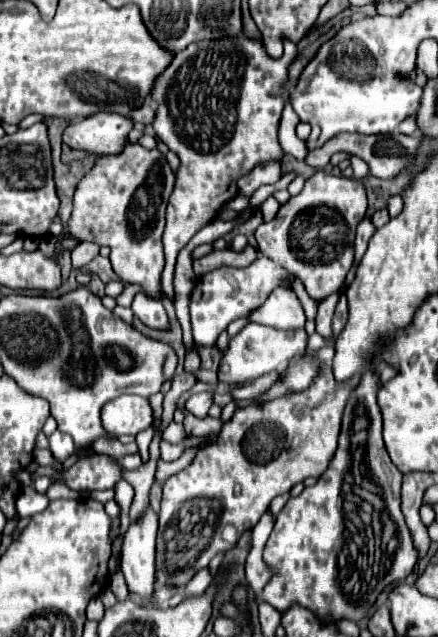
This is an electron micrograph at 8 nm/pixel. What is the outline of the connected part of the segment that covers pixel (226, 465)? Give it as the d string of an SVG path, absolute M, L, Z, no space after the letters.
M322 364L318 376L306 390L288 392L282 398L274 398L262 406L240 406L234 416L222 426L218 438L210 446L198 450L194 460L182 472L166 480L156 540L156 584L184 588L192 580L192 576L198 570L206 568L218 552L232 548L222 540L222 530L228 524L232 524L238 534L252 530L276 496L290 492L294 484L304 482L308 476L318 478L322 470L326 470L338 444L346 390L350 390L350 384L338 386L330 366Z

